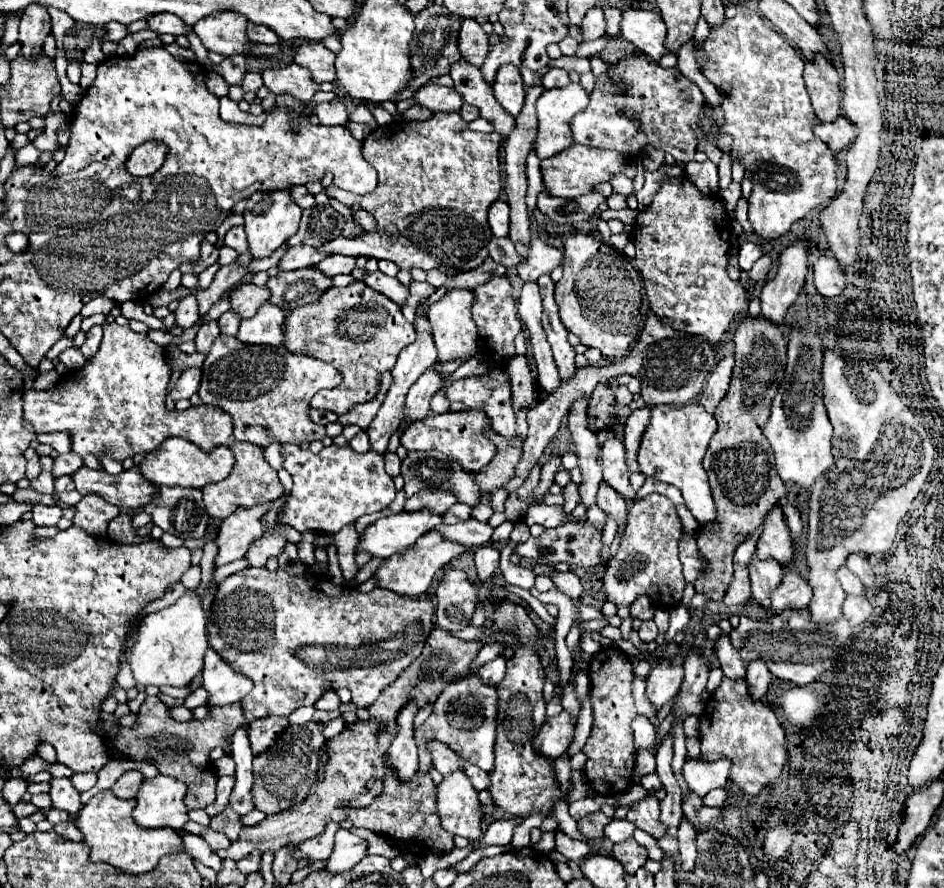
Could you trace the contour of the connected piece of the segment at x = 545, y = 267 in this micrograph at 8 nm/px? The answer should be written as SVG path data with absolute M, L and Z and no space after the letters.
M533 237L527 245L527 255L517 265L519 277L523 281L537 281L539 275L551 273L563 261L563 251L551 245L545 245L541 239Z

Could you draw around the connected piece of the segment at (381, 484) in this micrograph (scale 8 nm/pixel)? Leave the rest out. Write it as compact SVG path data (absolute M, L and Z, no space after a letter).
M283 445L281 455L283 455L283 469L287 469L293 477L291 497L287 499L287 503L283 507L285 515L283 515L281 523L287 523L287 525L299 529L301 533L307 529L315 529L319 533L337 533L343 525L357 521L365 513L381 511L395 499L393 479L385 473L383 457L375 451L357 453L349 445L347 447L329 445L329 447L323 447L321 453L313 455L311 451L301 449L299 445Z

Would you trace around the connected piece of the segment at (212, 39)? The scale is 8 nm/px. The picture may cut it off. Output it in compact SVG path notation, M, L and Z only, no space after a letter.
M217 11L215 15L207 15L195 23L195 33L201 43L215 53L225 57L233 53L247 53L247 35L245 35L247 19L235 11Z

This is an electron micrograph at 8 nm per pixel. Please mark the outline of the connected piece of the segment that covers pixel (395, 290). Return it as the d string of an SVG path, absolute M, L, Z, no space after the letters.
M375 271L375 273L365 273L363 281L371 289L375 289L375 291L387 295L389 299L393 299L397 305L403 305L405 299L407 299L407 287L397 277L389 277L381 271Z

